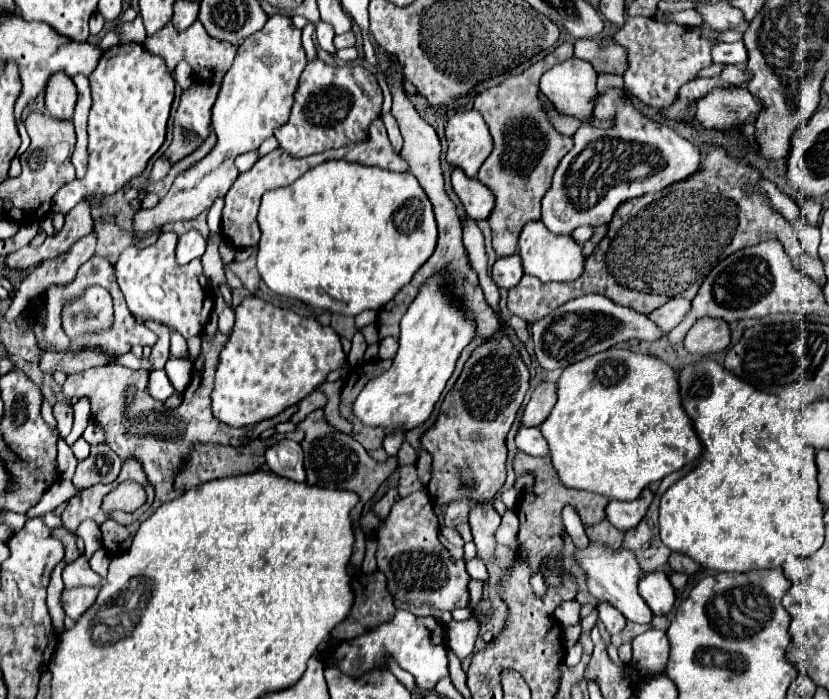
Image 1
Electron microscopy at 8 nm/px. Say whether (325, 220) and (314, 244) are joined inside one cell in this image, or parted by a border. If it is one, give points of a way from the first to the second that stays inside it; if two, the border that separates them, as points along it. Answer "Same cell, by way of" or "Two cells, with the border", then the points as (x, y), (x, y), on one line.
Same cell, by way of (318, 232)

